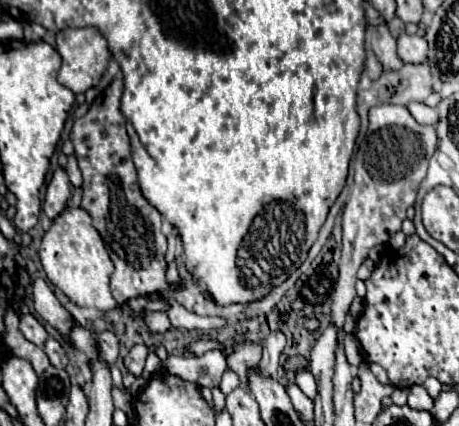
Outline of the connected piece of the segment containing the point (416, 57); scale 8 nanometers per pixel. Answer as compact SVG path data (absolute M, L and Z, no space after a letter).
M398 36L398 56L406 64L424 64L428 62L428 44L422 36Z

